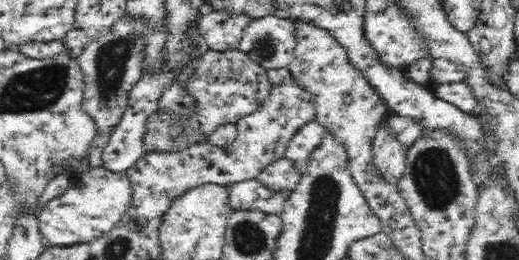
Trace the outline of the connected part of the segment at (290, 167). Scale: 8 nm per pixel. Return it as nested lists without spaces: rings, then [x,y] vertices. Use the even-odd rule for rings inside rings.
[[[283,156],[263,169],[256,180],[275,193],[289,196],[301,181],[302,174],[293,161]]]

